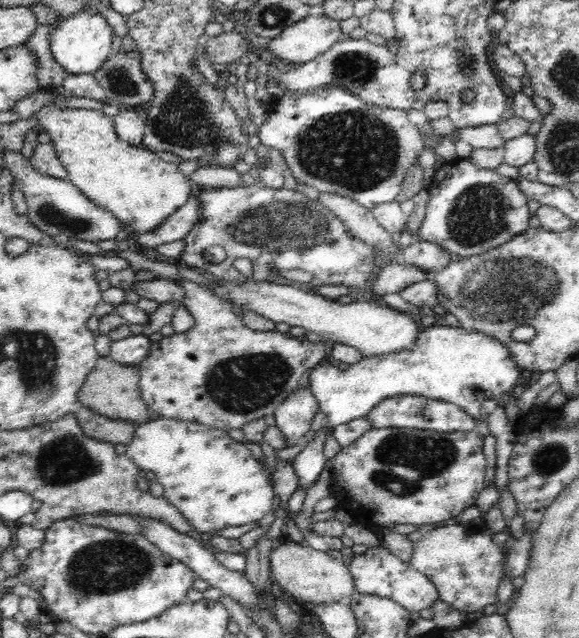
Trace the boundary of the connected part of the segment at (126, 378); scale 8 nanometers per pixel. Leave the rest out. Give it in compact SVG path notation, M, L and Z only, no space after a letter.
M110 355L99 356L95 369L87 374L83 385L79 388L78 405L111 419L122 419L135 424L141 421L147 422L150 410L147 403L140 397L139 377L140 368L138 366L117 363Z

